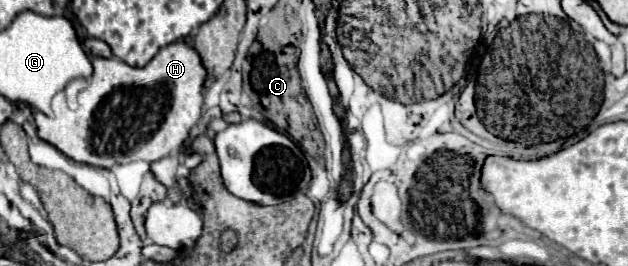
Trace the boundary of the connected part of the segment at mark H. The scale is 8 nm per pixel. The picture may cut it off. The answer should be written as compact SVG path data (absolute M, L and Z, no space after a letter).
M172 43L166 45L156 53L156 57L146 67L130 67L120 59L104 59L92 57L94 73L90 77L90 85L86 91L80 93L80 107L78 111L66 109L64 103L54 103L54 117L46 117L44 113L36 113L36 127L38 137L54 145L66 157L88 163L94 167L114 167L118 163L130 161L146 161L154 163L172 151L180 149L188 139L190 129L200 117L200 107L204 101L204 67L200 63L198 53L188 47L186 43Z

